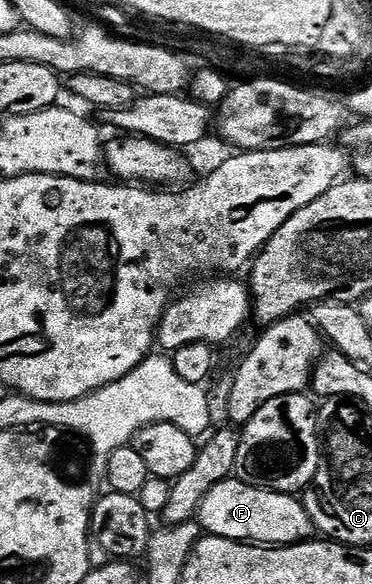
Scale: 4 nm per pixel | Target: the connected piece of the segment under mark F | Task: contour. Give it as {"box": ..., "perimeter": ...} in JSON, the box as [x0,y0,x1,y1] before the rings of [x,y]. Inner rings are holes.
{"box":[198,477,314,545],"perimeter":[[[229,477],[214,485],[214,489],[210,489],[206,497],[202,497],[198,522],[209,535],[253,545],[303,543],[311,540],[314,535],[310,513],[306,513],[303,502],[296,495],[246,485],[235,477]]]}

